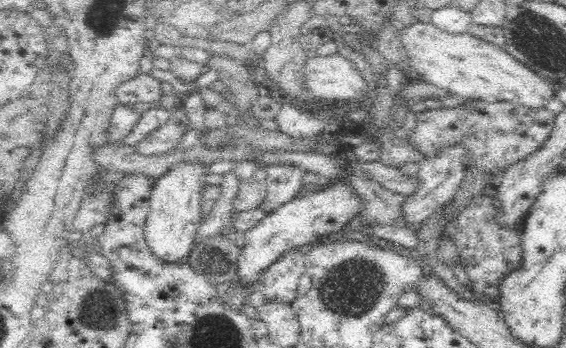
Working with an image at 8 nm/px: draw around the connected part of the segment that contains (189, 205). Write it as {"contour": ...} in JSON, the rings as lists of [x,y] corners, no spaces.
{"contour":[[[180,162],[170,166],[154,181],[149,194],[149,209],[145,222],[145,242],[154,255],[166,262],[178,262],[187,258],[193,248],[194,234],[201,216],[202,189],[207,186],[210,165],[203,162]]]}

